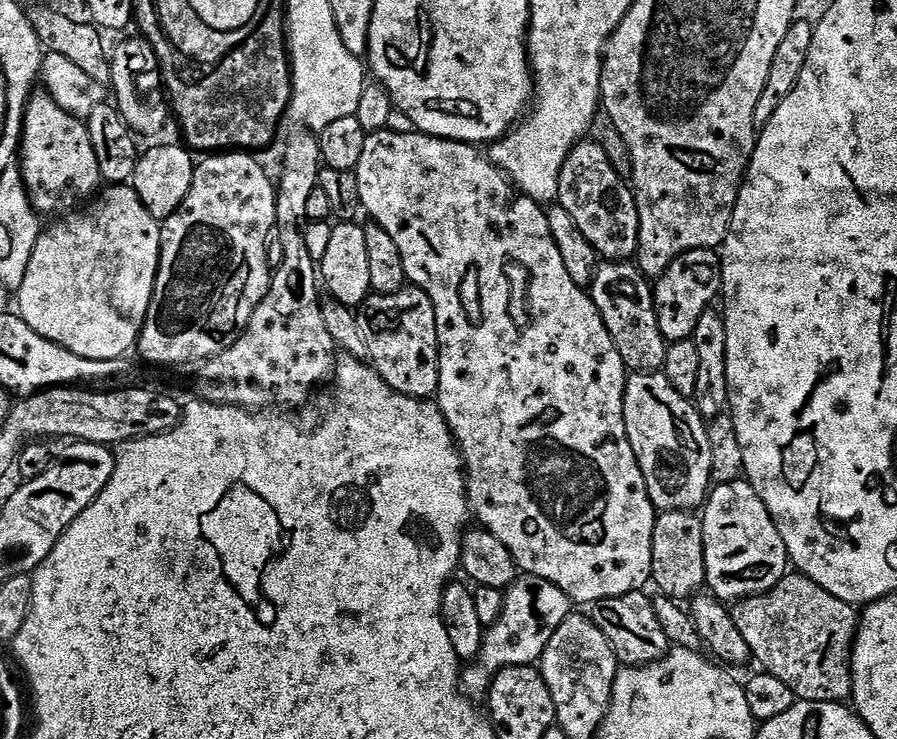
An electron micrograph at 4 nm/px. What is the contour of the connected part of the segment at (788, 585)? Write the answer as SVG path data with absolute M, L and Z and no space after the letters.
M789 572L761 600L763 618L750 616L741 619L738 624L745 645L749 650L751 648L761 664L759 667L790 687L798 688L801 699L803 697L815 703L847 701L852 692L849 678L844 674L826 672L824 660L828 652L828 640L842 635L844 631L850 634L857 629L857 609L834 598L829 591L801 572Z

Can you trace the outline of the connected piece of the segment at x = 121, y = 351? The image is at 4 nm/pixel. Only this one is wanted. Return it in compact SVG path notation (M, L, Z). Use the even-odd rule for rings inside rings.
M113 184L105 187L92 202L93 204L85 212L76 212L73 216L68 216L65 220L50 225L49 228L47 225L41 231L40 237L36 239L34 250L30 254L30 262L22 278L22 286L15 293L14 300L15 303L16 300L20 303L20 309L18 309L20 319L24 320L26 326L30 326L42 338L87 360L119 360L127 357L127 352L136 348L136 339L139 338L137 329L140 326L141 317L144 316L145 308L150 306L150 294L154 291L155 274L158 273L159 256L156 254L156 231L161 228L161 221L156 220L154 214L146 210L146 206L142 206L142 198L138 198L138 194L128 184Z

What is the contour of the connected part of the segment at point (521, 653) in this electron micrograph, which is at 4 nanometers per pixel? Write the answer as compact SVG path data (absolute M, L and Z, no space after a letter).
M520 574L508 585L503 601L499 616L482 636L484 664L488 664L488 668L496 668L496 664L504 667L535 665L536 659L555 638L556 631L563 626L570 609L569 598L562 589L555 588L548 581Z

